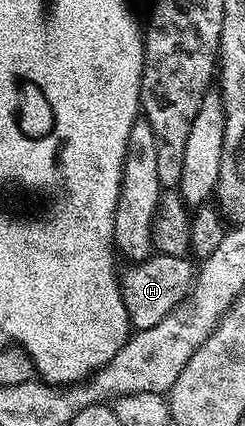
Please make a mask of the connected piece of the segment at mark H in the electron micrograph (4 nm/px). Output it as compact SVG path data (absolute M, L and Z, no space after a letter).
M154 253L145 261L134 262L126 267L125 271L120 271L119 281L123 304L134 331L153 328L159 324L188 297L195 281L195 266L188 257L176 258L170 254Z

